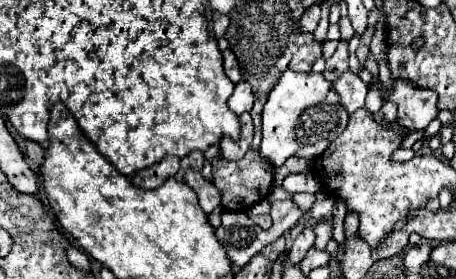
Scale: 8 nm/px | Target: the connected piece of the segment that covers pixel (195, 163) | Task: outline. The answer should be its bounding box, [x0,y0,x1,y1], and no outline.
[176,152,204,180]

